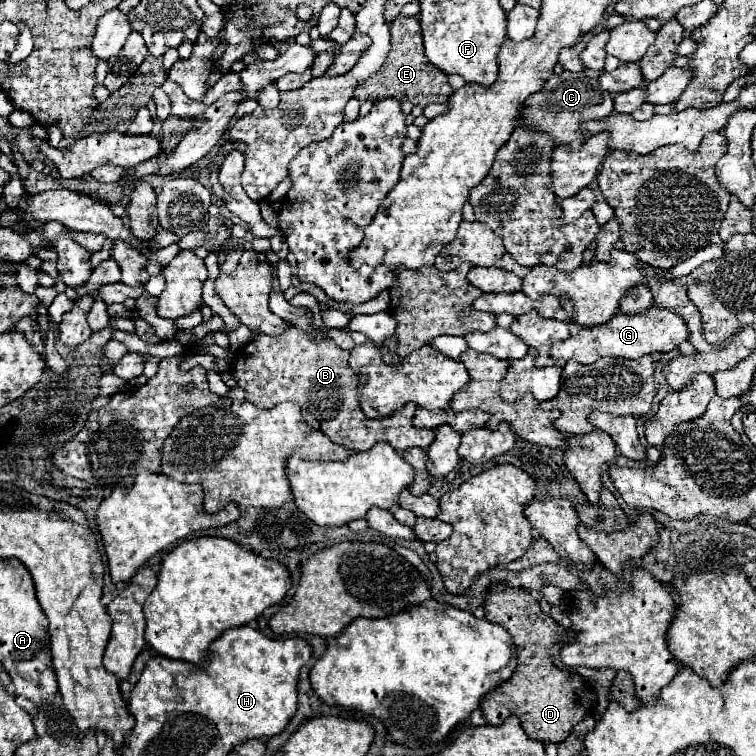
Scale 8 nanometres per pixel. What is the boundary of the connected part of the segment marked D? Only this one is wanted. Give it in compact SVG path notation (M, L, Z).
M492 583L484 611L488 621L498 623L510 631L518 655L518 667L510 681L502 683L482 699L480 709L484 713L484 719L488 721L488 725L502 725L504 719L516 715L522 723L522 729L532 739L556 745L562 743L570 735L572 727L592 713L598 695L596 687L584 683L578 673L556 667L550 657L554 645L562 647L564 643L574 643L576 633L572 629L560 627L548 613L542 611L540 603L528 591L510 589L502 583Z

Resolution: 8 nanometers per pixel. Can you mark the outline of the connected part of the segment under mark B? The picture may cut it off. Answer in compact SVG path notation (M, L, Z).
M294 325L278 337L258 335L242 345L234 355L230 371L238 385L246 389L246 401L260 409L270 409L282 401L298 403L312 429L324 431L334 443L352 451L368 451L380 441L390 443L396 451L410 447L428 449L436 439L432 429L412 427L414 413L418 411L416 403L406 403L406 407L382 421L366 419L358 405L358 375L348 367L348 351L342 351L332 339L312 343Z

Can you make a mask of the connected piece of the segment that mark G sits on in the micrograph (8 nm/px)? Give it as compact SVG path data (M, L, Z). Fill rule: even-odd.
M652 307L644 315L614 315L612 321L598 327L584 327L576 335L568 337L566 341L552 345L554 359L574 359L578 363L594 363L600 357L626 357L626 359L640 359L648 353L666 353L680 347L680 343L688 341L688 325L680 319L680 315L668 309Z

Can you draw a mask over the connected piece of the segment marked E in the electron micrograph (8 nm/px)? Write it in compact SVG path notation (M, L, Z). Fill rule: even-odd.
M398 15L394 19L394 23L390 25L390 31L392 31L392 47L386 57L386 63L382 65L382 69L378 73L374 73L368 81L364 81L362 85L356 87L354 97L360 101L372 101L372 103L376 103L380 99L388 99L388 97L398 99L398 101L410 99L418 107L426 107L430 103L446 103L448 97L452 95L452 87L450 87L444 71L432 67L432 63L428 63L428 59L424 55L418 17Z

